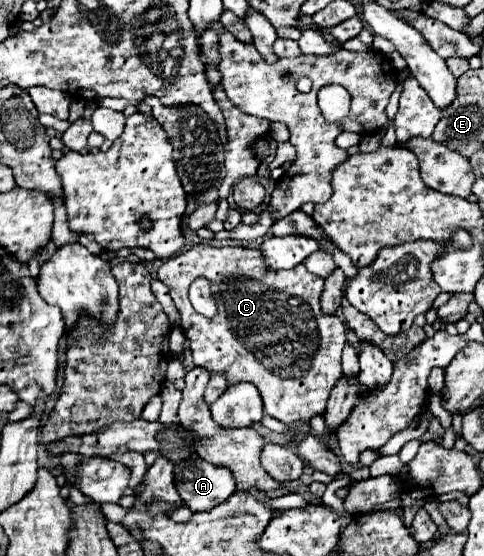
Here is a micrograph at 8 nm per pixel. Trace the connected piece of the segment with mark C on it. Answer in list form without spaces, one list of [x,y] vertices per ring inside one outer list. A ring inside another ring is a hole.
[[[194,245],[188,251],[164,261],[164,265],[158,269],[158,279],[170,287],[170,297],[182,317],[180,327],[190,341],[190,353],[198,367],[224,375],[228,385],[240,381],[254,383],[262,395],[264,411],[282,423],[308,421],[310,417],[324,413],[330,389],[342,375],[340,355],[346,343],[346,327],[338,315],[326,315],[320,307],[320,295],[324,287],[322,277],[308,273],[302,263],[288,271],[274,271],[266,267],[266,259],[260,249],[218,249],[210,245]],[[178,273],[194,273],[194,277],[204,275],[210,279],[214,297],[218,301],[216,317],[206,319],[194,311],[188,301],[188,287],[192,279],[180,277]]]

